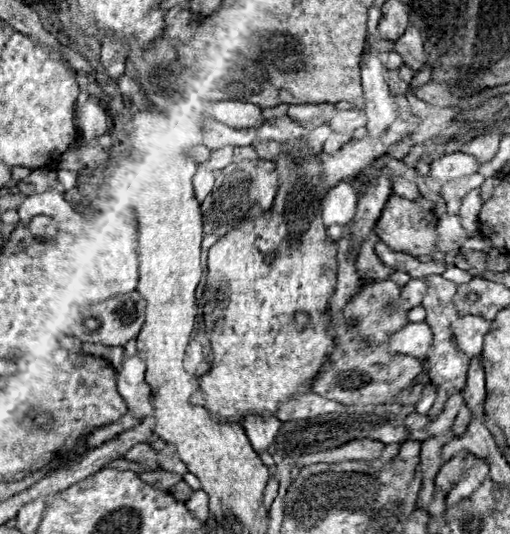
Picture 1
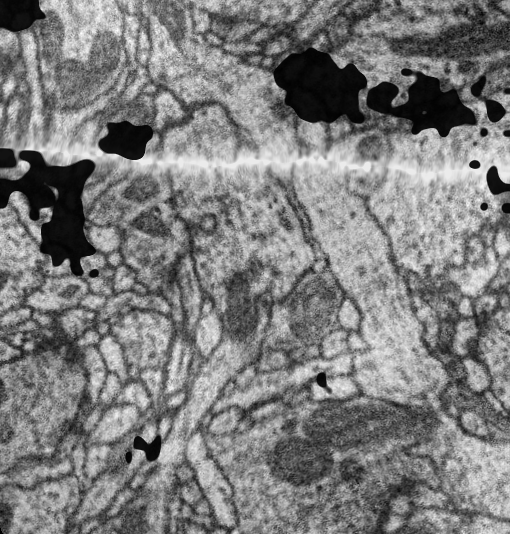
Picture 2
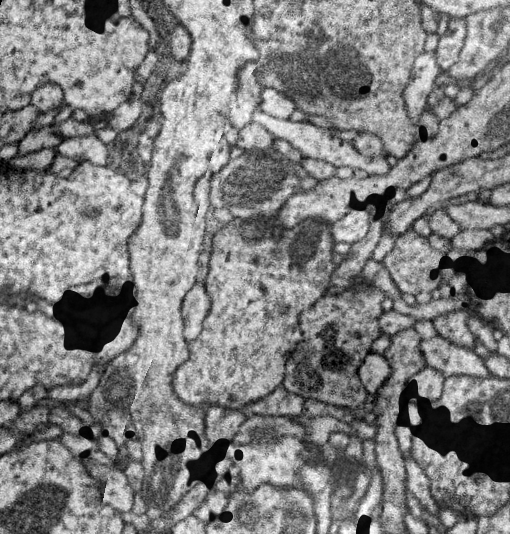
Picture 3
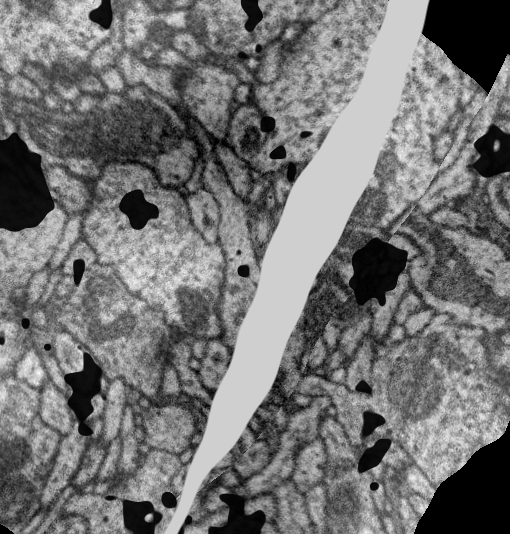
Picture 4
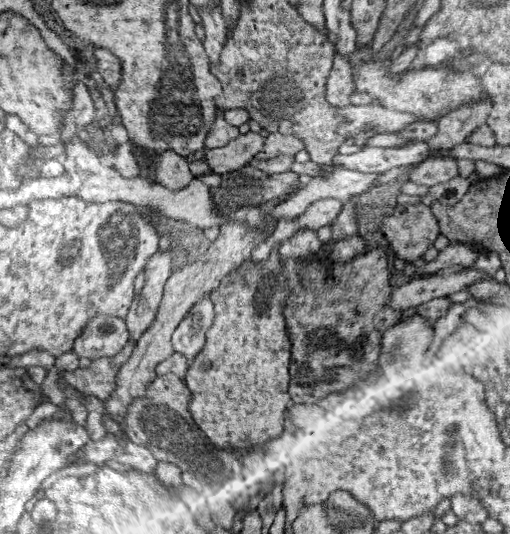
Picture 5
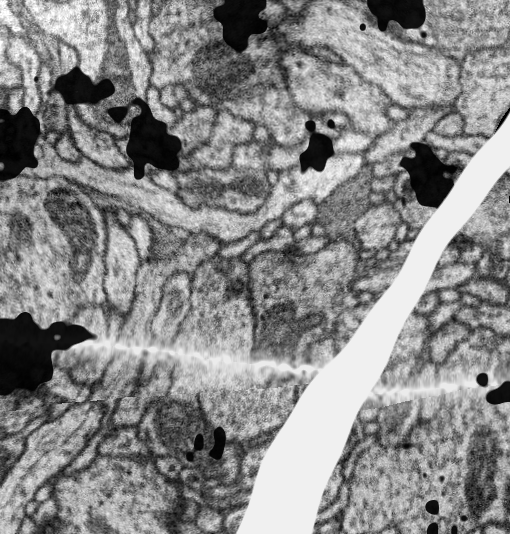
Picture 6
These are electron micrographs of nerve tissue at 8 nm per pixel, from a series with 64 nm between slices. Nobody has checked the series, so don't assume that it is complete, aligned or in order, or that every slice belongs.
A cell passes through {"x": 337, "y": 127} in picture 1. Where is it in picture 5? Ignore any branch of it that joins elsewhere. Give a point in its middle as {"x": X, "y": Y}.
{"x": 276, "y": 144}

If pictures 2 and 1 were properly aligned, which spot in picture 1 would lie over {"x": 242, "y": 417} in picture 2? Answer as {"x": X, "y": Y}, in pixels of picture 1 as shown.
{"x": 326, "y": 115}

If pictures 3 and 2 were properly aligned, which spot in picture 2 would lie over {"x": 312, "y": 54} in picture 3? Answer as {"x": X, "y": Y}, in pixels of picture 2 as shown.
{"x": 337, "y": 453}

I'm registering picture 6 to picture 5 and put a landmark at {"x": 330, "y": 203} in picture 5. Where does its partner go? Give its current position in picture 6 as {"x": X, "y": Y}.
{"x": 304, "y": 207}

